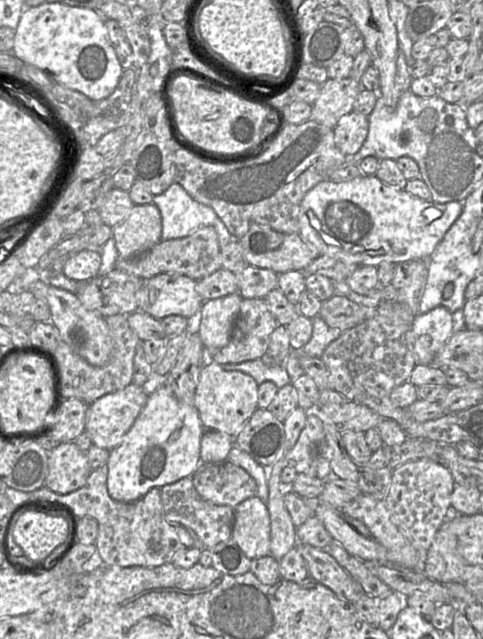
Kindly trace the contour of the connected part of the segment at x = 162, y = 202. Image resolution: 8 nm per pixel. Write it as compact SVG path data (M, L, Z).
M176 182L163 193L153 196L152 203L161 214L161 240L183 238L204 226L215 229L220 249L235 239L212 208L194 200Z

